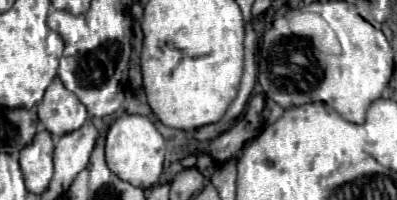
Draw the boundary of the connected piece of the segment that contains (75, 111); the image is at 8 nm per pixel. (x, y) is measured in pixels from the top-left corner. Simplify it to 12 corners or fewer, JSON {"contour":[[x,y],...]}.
{"contour":[[56,78],[38,104],[38,120],[52,136],[88,120],[82,102]]}

